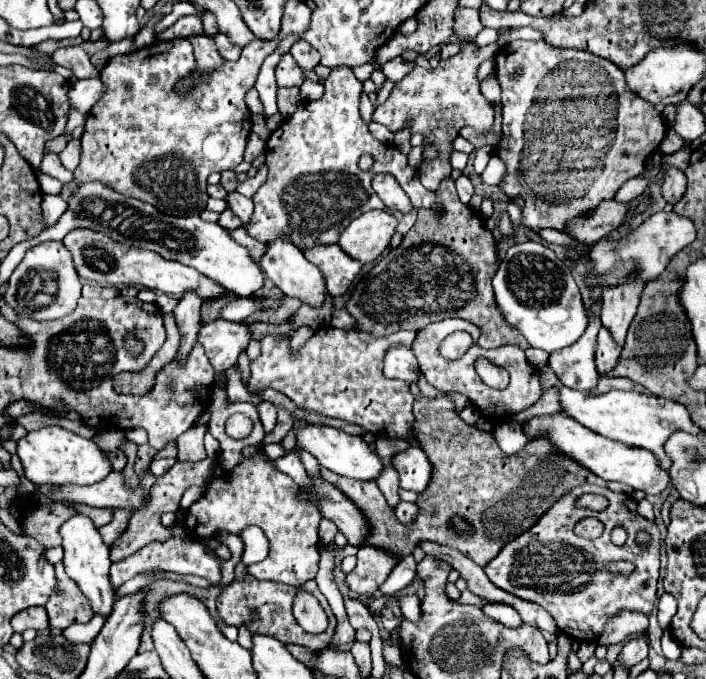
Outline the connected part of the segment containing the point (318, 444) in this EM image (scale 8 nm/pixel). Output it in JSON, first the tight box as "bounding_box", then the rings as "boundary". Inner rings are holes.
{"bounding_box":[293,424,383,480],"boundary":[[[323,424],[293,426],[293,430],[295,430],[299,448],[311,452],[323,468],[329,468],[341,476],[351,476],[355,480],[375,480],[383,470],[383,460],[359,436],[351,436],[339,428],[323,426]]]}

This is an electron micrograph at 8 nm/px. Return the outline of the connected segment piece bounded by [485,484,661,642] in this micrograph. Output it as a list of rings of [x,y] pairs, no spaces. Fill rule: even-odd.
[[[583,484],[561,496],[533,528],[509,542],[485,566],[485,574],[501,590],[507,590],[517,598],[541,604],[567,636],[579,642],[593,642],[603,634],[607,622],[619,610],[637,610],[645,616],[651,614],[657,600],[655,588],[661,556],[659,540],[661,534],[657,524],[637,514],[637,502],[629,494],[617,494],[609,488]],[[585,492],[605,496],[609,500],[609,506],[603,512],[575,508],[577,496]],[[587,516],[595,516],[605,524],[605,532],[597,540],[585,540],[573,532],[575,524]],[[617,526],[627,532],[627,542],[623,546],[615,546],[611,542],[611,532]],[[637,530],[647,530],[651,534],[651,544],[647,550],[641,550],[635,544]],[[611,562],[631,562],[635,564],[635,570],[627,576],[613,574],[607,570],[607,564]]]

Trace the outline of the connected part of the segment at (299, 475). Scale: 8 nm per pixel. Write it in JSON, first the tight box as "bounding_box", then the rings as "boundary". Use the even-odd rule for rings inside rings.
{"bounding_box":[273,452,309,486],"boundary":[[[289,452],[287,456],[277,458],[277,460],[273,462],[273,466],[275,466],[277,470],[289,474],[289,476],[295,480],[295,484],[299,484],[299,486],[309,486],[307,472],[305,472],[305,468],[303,468],[303,464],[301,464],[301,460],[299,460],[297,454]]]}

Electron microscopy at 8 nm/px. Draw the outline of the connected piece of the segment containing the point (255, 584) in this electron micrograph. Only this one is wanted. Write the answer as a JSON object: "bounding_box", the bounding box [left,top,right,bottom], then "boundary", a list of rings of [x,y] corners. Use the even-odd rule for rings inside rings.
{"bounding_box":[217,574,335,652],"boundary":[[[247,574],[243,580],[235,580],[233,584],[229,584],[229,586],[221,592],[221,596],[219,596],[219,600],[217,600],[217,610],[219,610],[219,616],[225,620],[225,624],[231,624],[231,626],[235,624],[235,626],[239,626],[241,622],[245,622],[247,628],[249,628],[253,634],[255,634],[255,632],[259,632],[259,634],[269,634],[269,636],[275,636],[277,640],[281,640],[283,644],[299,644],[299,646],[305,646],[305,648],[309,648],[309,650],[313,650],[313,652],[319,652],[319,650],[327,648],[329,642],[331,642],[333,630],[335,630],[335,616],[333,616],[333,612],[331,612],[327,600],[325,600],[325,596],[319,592],[315,580],[309,580],[309,582],[305,582],[303,586],[295,588],[295,586],[287,586],[287,584],[275,584],[275,582],[267,582],[267,580],[257,580],[257,578],[253,578],[253,576]],[[299,590],[305,590],[305,592],[313,594],[313,596],[319,600],[319,604],[323,606],[323,610],[327,612],[327,616],[329,616],[329,628],[327,628],[323,634],[309,634],[309,632],[305,632],[305,630],[297,624],[297,620],[295,620],[295,616],[293,616],[293,612],[291,612],[291,606],[293,606],[293,598],[297,596]],[[253,608],[255,608],[257,614],[259,614],[259,620],[257,620],[257,622],[251,620],[251,610],[253,610]]]}

